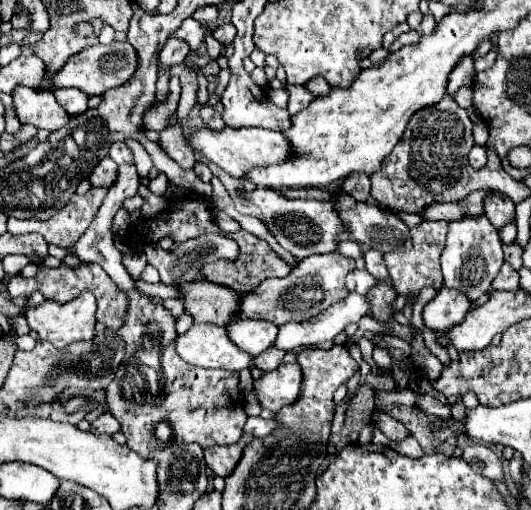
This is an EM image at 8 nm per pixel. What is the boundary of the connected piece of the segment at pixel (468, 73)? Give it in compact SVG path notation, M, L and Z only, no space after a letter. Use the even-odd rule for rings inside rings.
M465 58L457 64L457 68L451 72L449 76L449 84L447 84L447 92L449 96L453 96L459 88L463 86L471 86L473 84L473 78L475 78L475 72L473 72L473 60L471 58Z

